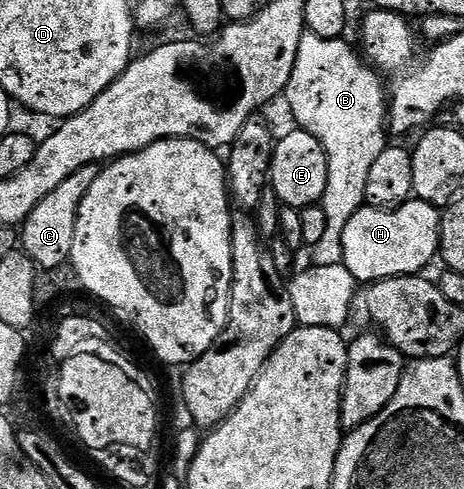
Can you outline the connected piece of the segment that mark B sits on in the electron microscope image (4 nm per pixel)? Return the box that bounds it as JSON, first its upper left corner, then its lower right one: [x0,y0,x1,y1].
[284,31,388,266]

